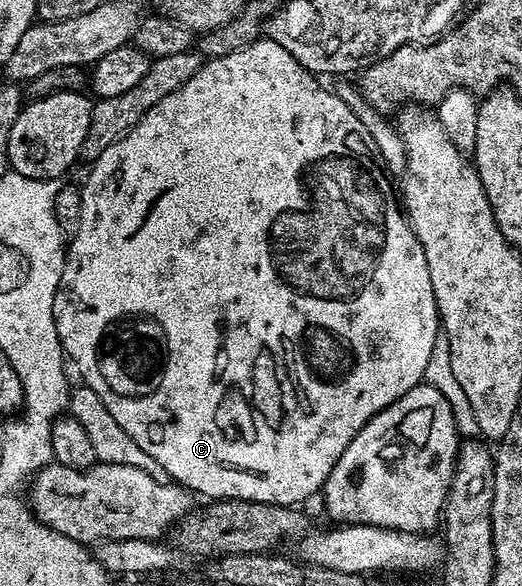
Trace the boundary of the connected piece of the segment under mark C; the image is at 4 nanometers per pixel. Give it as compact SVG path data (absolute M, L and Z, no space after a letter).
M259 39L236 51L232 55L212 57L203 60L200 71L184 83L172 95L164 95L156 107L135 123L124 136L119 137L107 147L104 152L89 166L90 174L86 177L86 185L81 186L82 206L80 207L80 227L72 234L68 241L64 271L60 275L58 290L54 296L54 322L56 335L62 344L62 352L68 358L69 364L78 368L82 376L81 384L85 388L96 391L104 407L112 414L112 419L124 427L128 435L132 435L132 443L137 443L140 451L152 455L160 467L164 467L167 478L177 483L183 489L190 490L191 494L203 493L206 499L229 499L232 501L255 501L256 503L272 503L273 505L288 505L298 507L308 499L313 492L321 490L326 484L332 467L344 455L348 443L363 429L370 420L384 407L396 403L400 395L412 391L412 387L423 384L428 367L428 359L432 356L432 347L436 347L436 339L440 335L438 308L432 291L432 279L428 279L428 259L424 259L424 247L420 239L416 239L407 214L396 196L396 189L390 186L386 178L387 170L380 164L376 142L369 134L367 127L360 123L360 119L344 102L339 99L335 90L321 85L319 78L309 73L280 43L269 39Z

